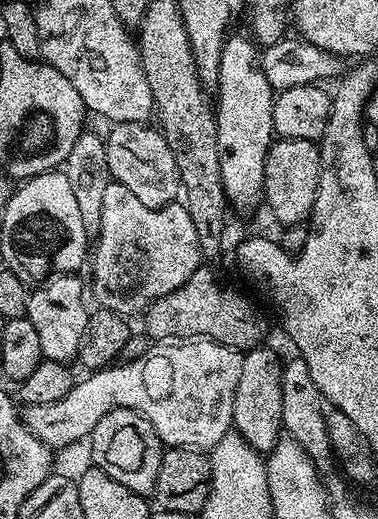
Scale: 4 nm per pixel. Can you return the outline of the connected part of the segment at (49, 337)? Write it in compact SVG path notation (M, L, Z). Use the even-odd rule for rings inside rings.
M53 273L51 278L39 283L28 295L28 313L26 317L30 324L34 324L34 329L38 332L38 341L42 344L44 358L50 362L71 363L78 352L78 344L82 344L82 332L88 323L90 313L89 307L84 307L84 294L86 298L86 282L75 273L67 274Z

